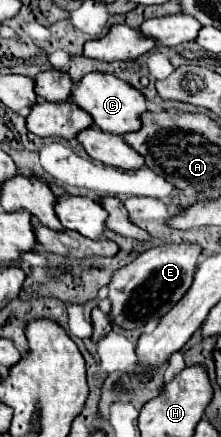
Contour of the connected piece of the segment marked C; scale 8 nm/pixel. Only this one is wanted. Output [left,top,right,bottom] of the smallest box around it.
[72,72,148,136]

